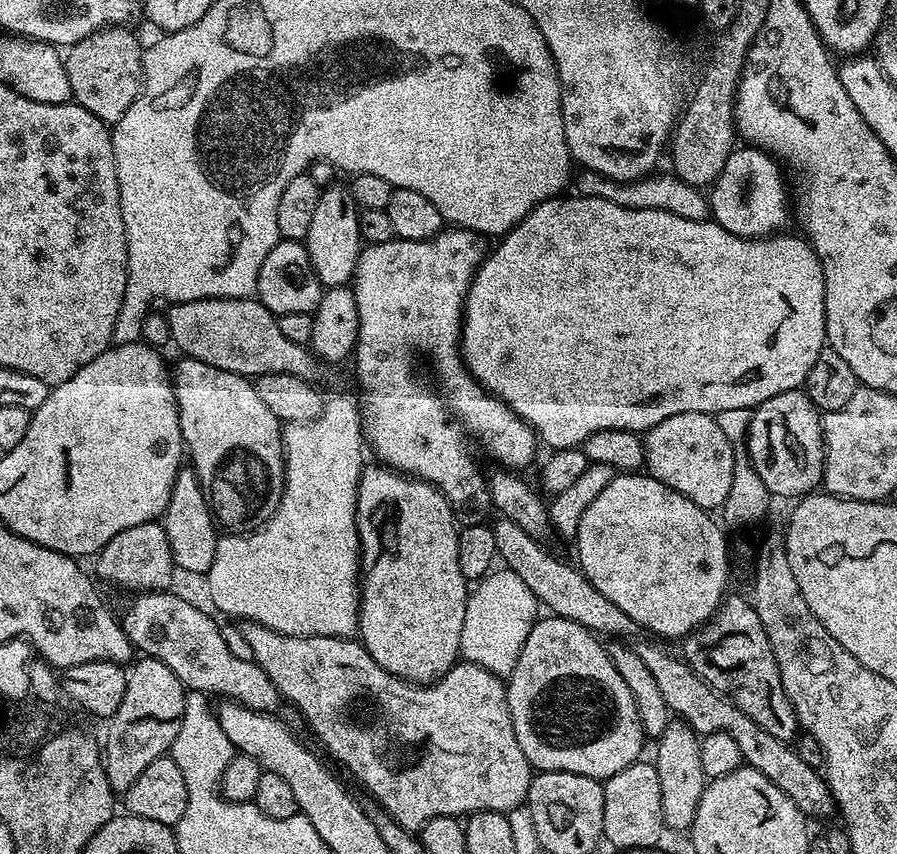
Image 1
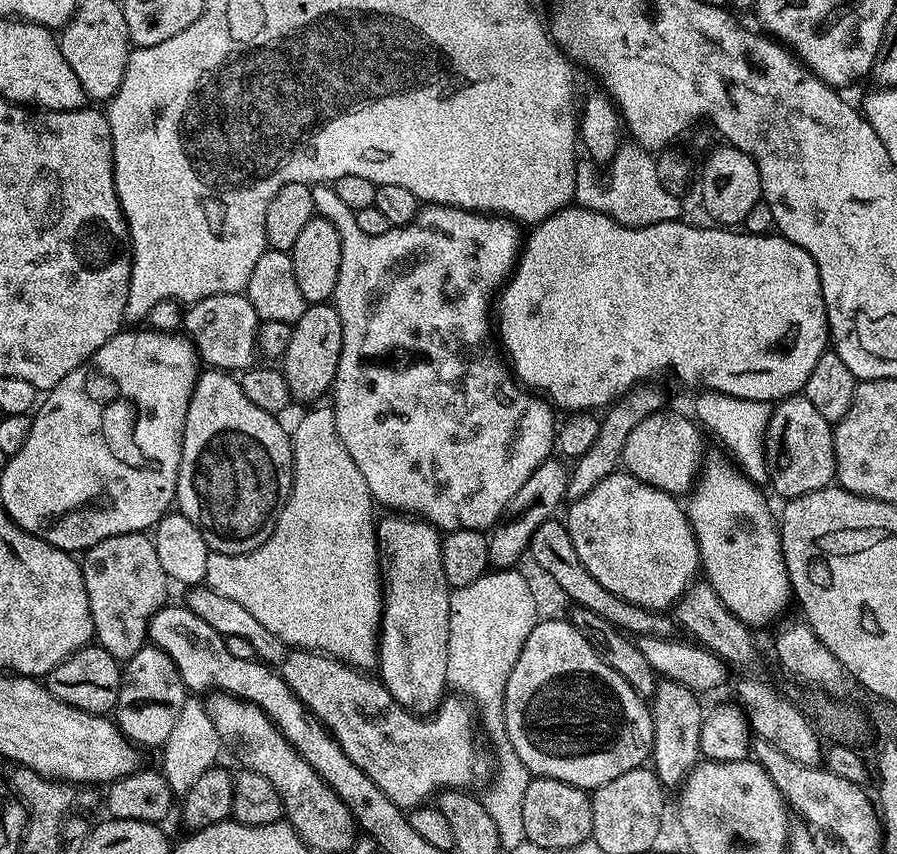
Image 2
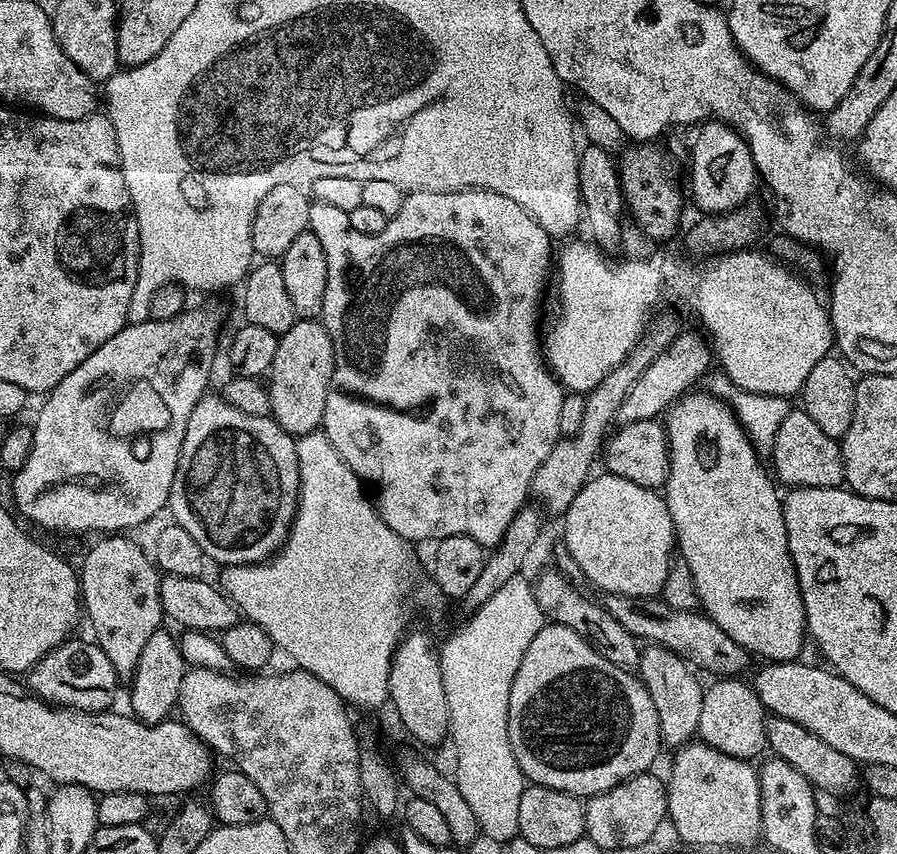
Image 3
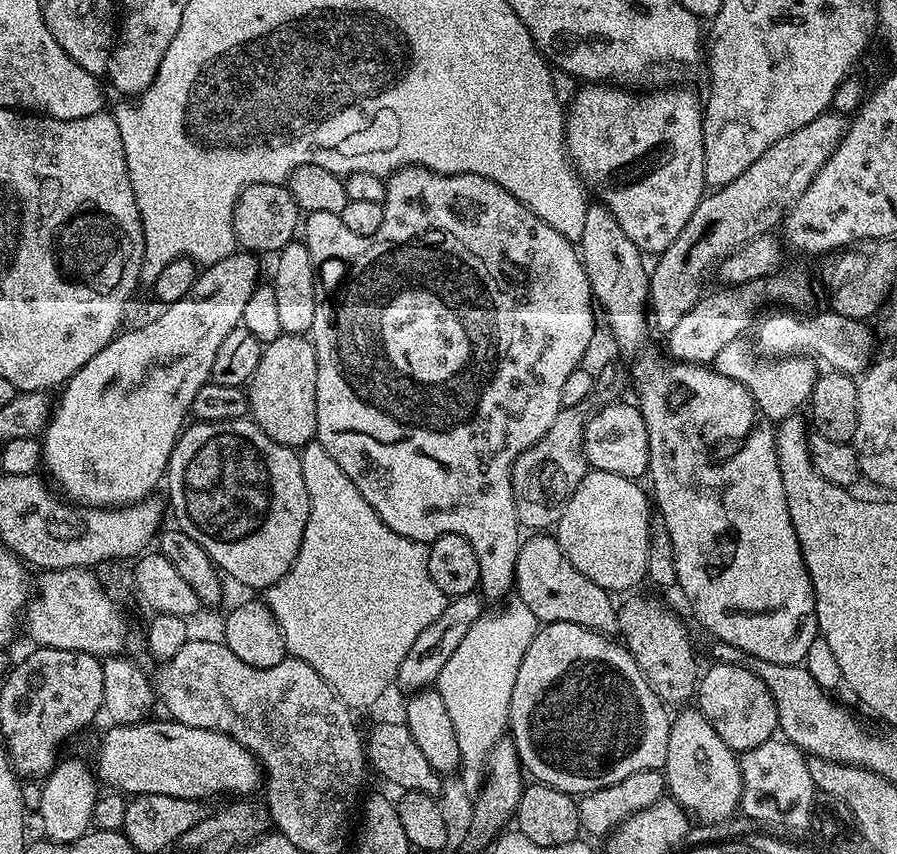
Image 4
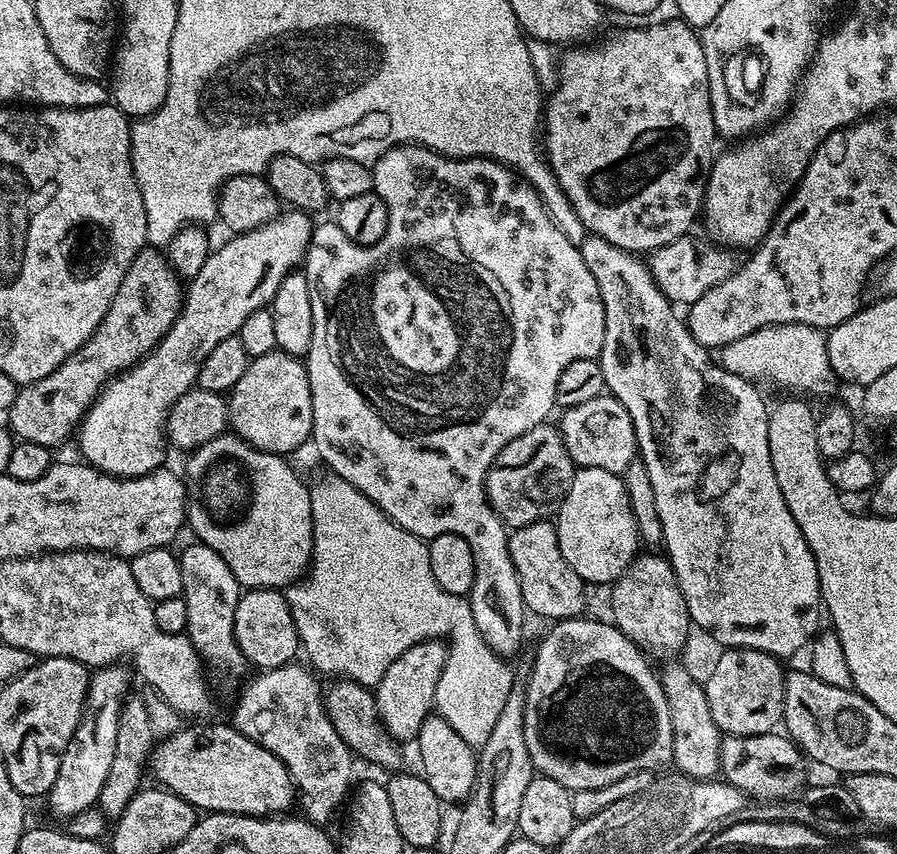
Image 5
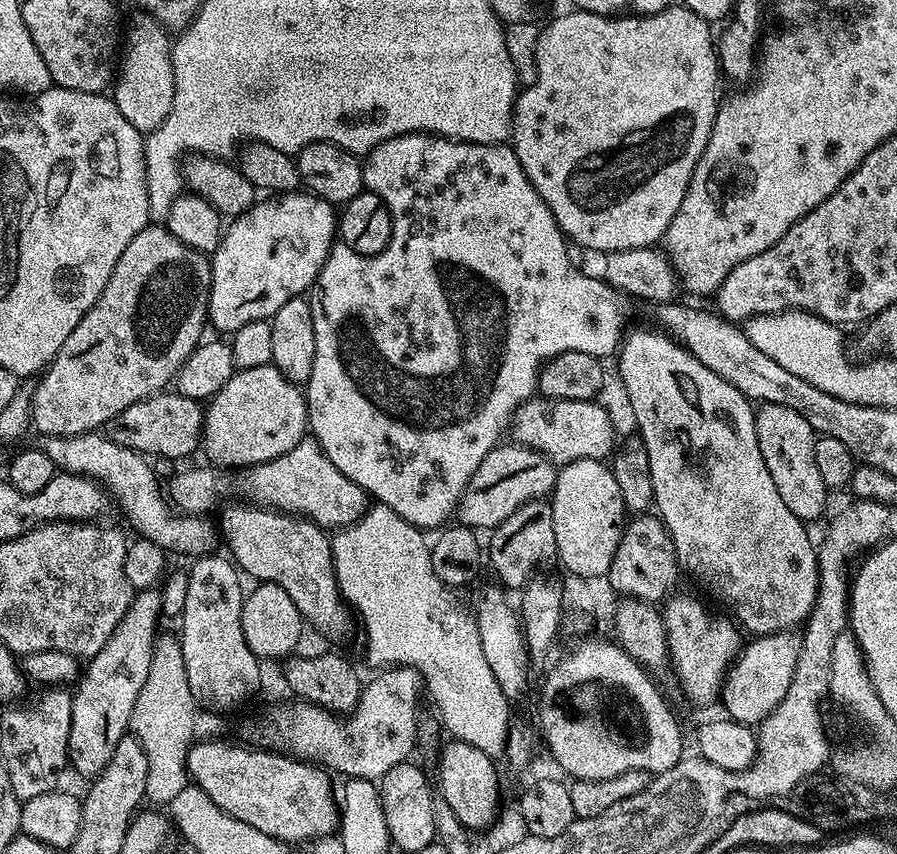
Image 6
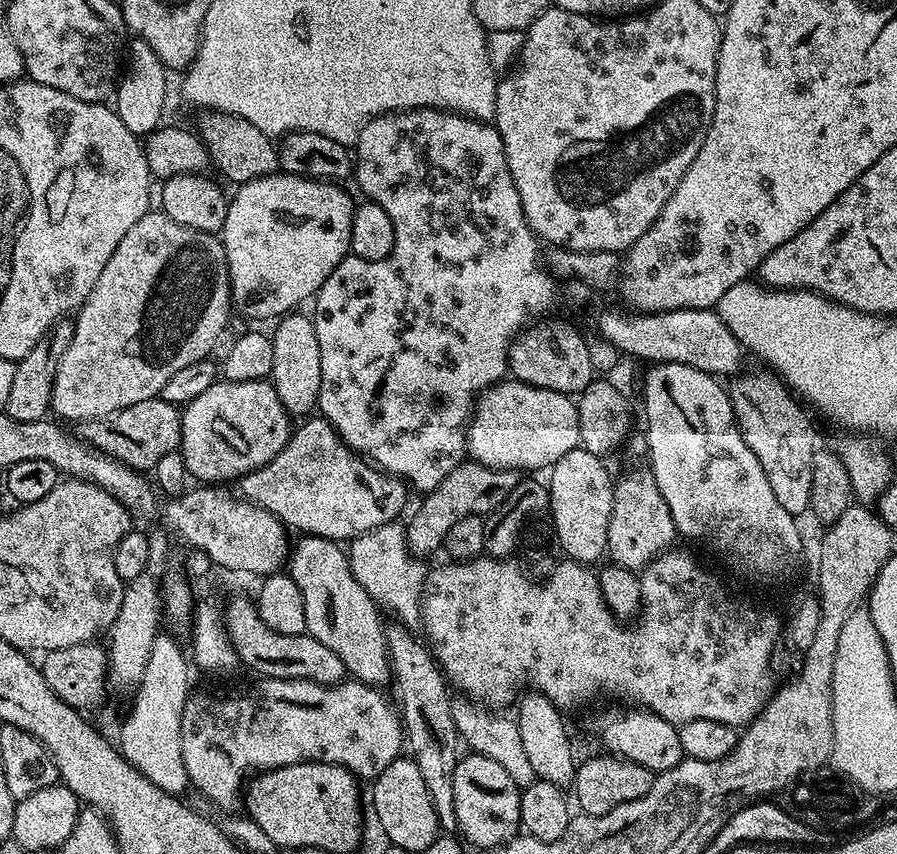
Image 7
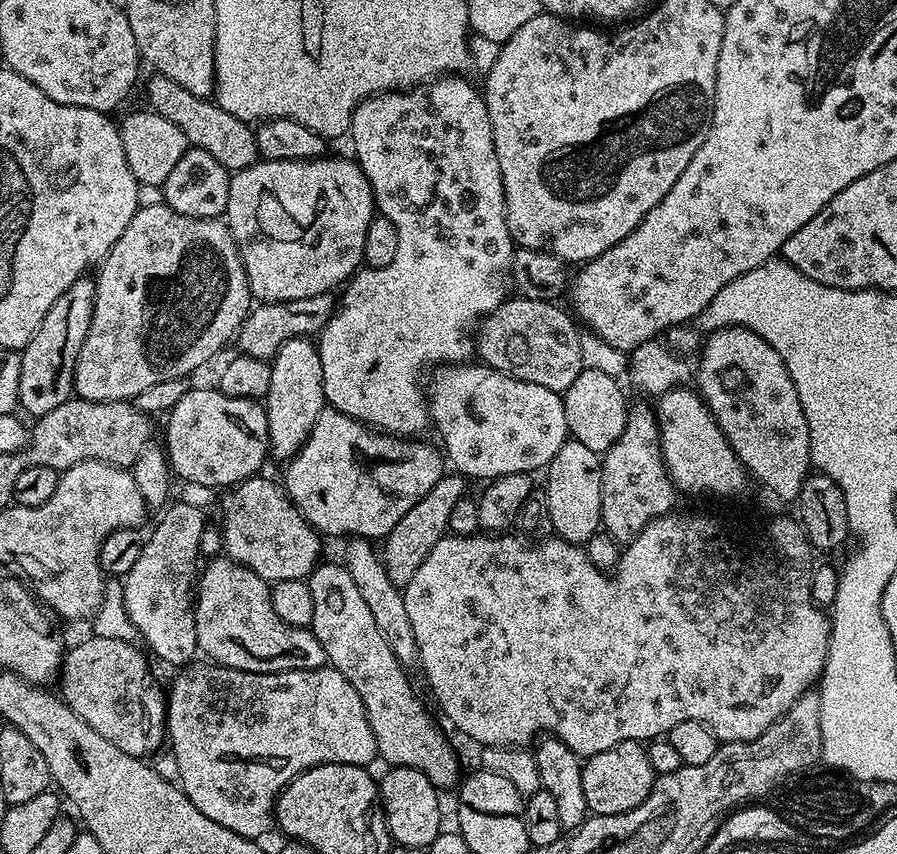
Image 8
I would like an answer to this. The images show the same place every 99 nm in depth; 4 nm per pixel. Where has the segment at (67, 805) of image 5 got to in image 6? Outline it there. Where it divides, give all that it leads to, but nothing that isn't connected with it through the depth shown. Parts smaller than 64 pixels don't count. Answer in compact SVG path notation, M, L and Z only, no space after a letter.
M156 588L137 591L122 622L118 622L114 634L110 634L106 646L102 646L102 650L87 661L88 669L85 672L83 669L75 685L77 688L72 692L68 762L71 771L76 771L80 776L99 776L110 762L114 746L118 746L120 739L129 731L134 702L150 674L152 651L158 635L156 623L162 620L161 606L162 598Z

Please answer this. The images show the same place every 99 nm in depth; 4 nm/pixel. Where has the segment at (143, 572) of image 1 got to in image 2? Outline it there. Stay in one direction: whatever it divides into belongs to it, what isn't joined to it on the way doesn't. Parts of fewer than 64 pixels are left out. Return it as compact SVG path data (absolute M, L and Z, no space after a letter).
M131 532L106 538L83 553L80 569L86 582L86 598L90 598L90 618L96 631L95 643L105 648L118 662L127 662L131 656L138 654L140 648L145 647L152 615L164 607L169 599L170 581L162 570L162 565L158 563L158 550L152 536L143 532Z

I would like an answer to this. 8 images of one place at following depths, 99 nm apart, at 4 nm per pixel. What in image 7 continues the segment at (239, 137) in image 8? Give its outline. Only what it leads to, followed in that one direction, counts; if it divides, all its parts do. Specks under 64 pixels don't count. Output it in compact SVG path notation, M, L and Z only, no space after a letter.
M211 110L201 116L204 117L200 120L198 135L206 146L211 167L216 167L232 186L273 175L280 168L280 154L273 137L262 134L254 122L246 122L246 118L238 118L234 114Z

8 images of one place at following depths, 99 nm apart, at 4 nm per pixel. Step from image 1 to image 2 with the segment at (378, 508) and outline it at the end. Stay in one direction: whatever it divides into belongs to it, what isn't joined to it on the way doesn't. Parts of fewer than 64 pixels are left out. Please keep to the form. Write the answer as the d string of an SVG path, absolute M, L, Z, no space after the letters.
M384 514L376 525L376 543L380 546L382 557L382 611L380 613L380 647L378 649L378 679L390 690L390 694L408 711L417 714L431 714L440 707L449 687L446 666L448 665L448 619L450 618L450 589L446 582L446 574L442 570L442 536L435 524L412 514Z

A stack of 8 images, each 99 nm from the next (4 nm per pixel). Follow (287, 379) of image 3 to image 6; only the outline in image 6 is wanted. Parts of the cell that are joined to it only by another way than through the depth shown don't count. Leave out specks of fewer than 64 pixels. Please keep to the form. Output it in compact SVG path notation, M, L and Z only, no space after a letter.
M273 363L266 366L241 368L218 390L218 394L207 401L204 413L204 434L202 452L209 456L216 466L227 466L239 470L245 466L261 464L267 460L286 454L286 450L294 450L298 442L305 439L308 427L308 401L301 385L287 380Z

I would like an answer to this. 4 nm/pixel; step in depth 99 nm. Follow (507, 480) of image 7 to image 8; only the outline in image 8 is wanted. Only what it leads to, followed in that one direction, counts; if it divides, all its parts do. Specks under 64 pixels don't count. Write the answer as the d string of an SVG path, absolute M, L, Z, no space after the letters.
M459 474L441 476L434 486L434 490L430 490L430 494L426 494L426 498L422 498L422 502L418 502L418 506L406 510L406 514L402 514L402 518L398 518L394 530L390 530L388 535L383 537L384 569L390 582L394 582L396 588L403 590L407 586L410 578L414 578L414 570L418 570L418 566L422 566L422 562L426 562L426 554L430 554L430 550L434 550L437 542L448 532L453 507L459 500L465 499L464 484L466 485L465 477Z

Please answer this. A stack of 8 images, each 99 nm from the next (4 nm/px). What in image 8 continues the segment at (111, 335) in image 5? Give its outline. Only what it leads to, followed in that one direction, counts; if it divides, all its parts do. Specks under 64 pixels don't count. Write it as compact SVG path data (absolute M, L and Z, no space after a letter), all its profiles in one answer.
M163 202L147 204L145 203L136 209L134 218L130 218L130 226L126 226L126 230L122 230L122 238L118 238L118 242L114 242L114 246L99 265L98 271L100 273L95 273L96 297L90 318L90 330L86 334L86 342L82 342L82 350L78 354L78 362L74 366L74 378L72 379L75 395L81 400L93 400L94 402L131 401L138 394L142 394L142 390L154 386L154 382L191 377L190 374L195 368L202 367L211 356L218 355L220 347L231 336L233 339L239 333L241 324L244 323L244 319L254 307L246 270L243 262L240 261L240 252L236 249L232 231L223 219L190 218L186 214L178 214L170 205Z

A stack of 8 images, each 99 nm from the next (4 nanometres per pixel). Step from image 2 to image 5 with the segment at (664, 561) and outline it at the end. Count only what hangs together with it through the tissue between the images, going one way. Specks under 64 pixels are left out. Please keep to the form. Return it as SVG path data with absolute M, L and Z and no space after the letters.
M577 468L570 490L555 513L554 523L562 558L570 562L570 570L582 577L588 586L615 584L642 548L640 531L634 510L630 508L624 481L610 470Z

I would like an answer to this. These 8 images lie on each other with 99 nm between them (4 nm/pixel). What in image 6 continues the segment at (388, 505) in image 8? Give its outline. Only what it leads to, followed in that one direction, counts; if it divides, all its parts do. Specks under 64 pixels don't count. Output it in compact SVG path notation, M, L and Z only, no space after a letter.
M311 438L300 440L294 450L286 450L286 454L261 464L239 470L207 467L188 468L166 484L171 503L181 513L208 514L215 504L240 501L254 503L262 508L275 508L277 512L291 512L294 516L314 521L325 530L339 530L359 520L370 504L364 491L341 474L338 466L326 458L319 442Z

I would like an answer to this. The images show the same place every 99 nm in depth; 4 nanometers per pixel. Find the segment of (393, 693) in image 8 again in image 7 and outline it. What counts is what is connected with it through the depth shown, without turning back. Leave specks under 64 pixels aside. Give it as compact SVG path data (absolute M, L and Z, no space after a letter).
M301 535L299 539L291 549L286 568L302 592L307 635L322 642L322 646L330 646L330 650L342 658L344 671L351 679L373 686L389 683L392 665L388 662L386 628L380 625L382 614L370 594L366 594L354 578L347 551L337 541L321 536Z

